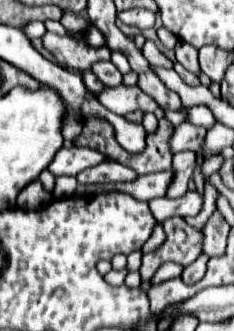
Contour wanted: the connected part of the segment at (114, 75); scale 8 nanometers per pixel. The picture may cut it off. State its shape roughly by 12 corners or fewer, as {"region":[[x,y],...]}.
{"region":[[95,62],[91,70],[105,86],[123,84],[111,62]]}

